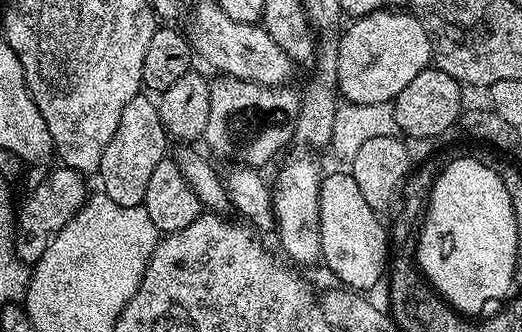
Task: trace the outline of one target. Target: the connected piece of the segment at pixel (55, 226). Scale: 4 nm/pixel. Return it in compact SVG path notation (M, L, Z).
M56 167L56 170L29 195L24 206L18 209L16 231L16 256L25 265L35 266L36 261L46 251L46 247L66 227L68 222L84 206L90 189L84 186L85 178L72 169Z

